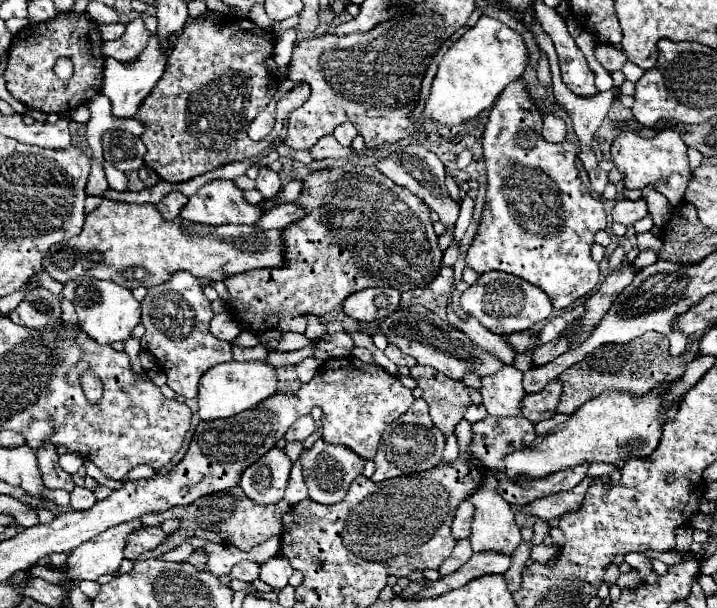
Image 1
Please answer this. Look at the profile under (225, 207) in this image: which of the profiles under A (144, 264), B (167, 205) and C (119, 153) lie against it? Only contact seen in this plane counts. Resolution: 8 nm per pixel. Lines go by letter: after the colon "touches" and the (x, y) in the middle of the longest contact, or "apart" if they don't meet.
A: touches (216, 225)
B: touches (183, 207)
C: apart

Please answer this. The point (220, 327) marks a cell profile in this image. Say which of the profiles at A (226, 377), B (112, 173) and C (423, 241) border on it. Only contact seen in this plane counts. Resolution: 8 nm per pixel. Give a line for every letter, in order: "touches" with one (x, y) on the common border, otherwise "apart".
A: apart
B: apart
C: touches (236, 319)

